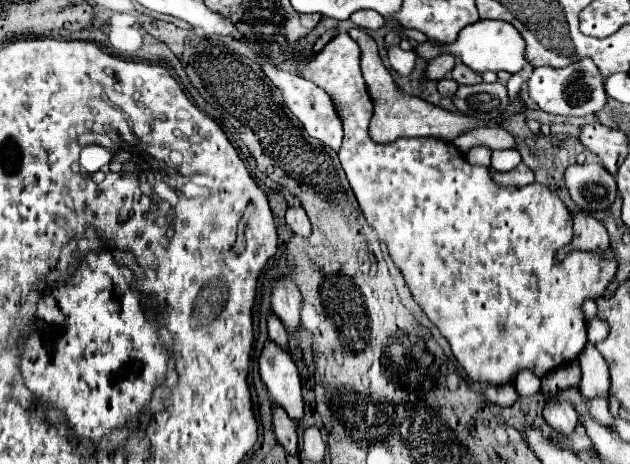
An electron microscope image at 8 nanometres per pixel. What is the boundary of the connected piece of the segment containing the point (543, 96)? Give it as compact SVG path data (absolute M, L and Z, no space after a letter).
M591 58L575 60L567 68L551 68L551 66L535 68L531 78L527 80L527 94L539 106L539 110L547 114L577 116L577 118L597 114L609 100L605 92L605 76L601 76L599 68Z

